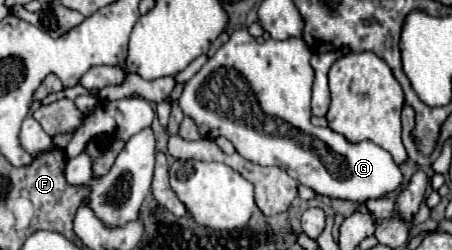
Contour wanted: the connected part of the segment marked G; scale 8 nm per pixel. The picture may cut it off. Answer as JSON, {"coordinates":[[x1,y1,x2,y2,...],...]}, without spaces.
{"coordinates":[[237,29,237,31,231,33,229,41,227,41,227,43,201,67,201,71,195,73,193,79,185,83,183,93,181,93,181,97,179,97,179,107,181,107,181,111,183,111,187,117,191,117,191,119,197,123,199,131,203,133,203,137,207,137,207,139,217,139,219,135,227,137,227,139,235,145,237,153,239,153,241,157,245,157,247,161,253,161,253,163,259,163,259,165,275,165,275,167,281,167,281,169,287,171,293,179,297,179,297,181,303,183,305,187,313,189,317,195,327,195,327,197,335,197,335,199,347,199,347,201,355,201,355,203,365,203,365,201,369,201,369,199,381,199,381,197,385,197,385,195,389,195,389,193,401,191,401,187,403,187,403,173,401,173,399,165,393,161,393,157,391,157,385,149,379,149,379,147,377,147,375,143,371,143,371,141,361,141,361,143,351,145,343,135,331,131,329,127,315,127,315,125,311,125,311,81,313,81,313,69,311,69,311,65,309,65,309,57,311,57,311,51,307,49,307,45,305,45,303,39,291,39,291,41,267,39,265,43,259,45,259,43,247,33,247,29]]}

